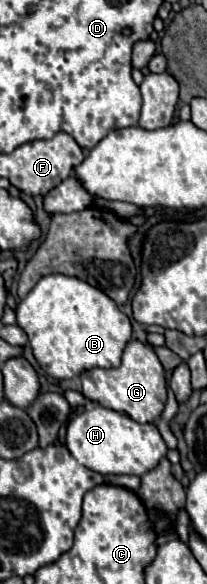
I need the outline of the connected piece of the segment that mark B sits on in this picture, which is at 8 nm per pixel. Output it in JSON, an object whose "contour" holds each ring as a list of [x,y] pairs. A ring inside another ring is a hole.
{"contour":[[[64,274],[44,276],[30,290],[30,294],[18,304],[16,320],[18,326],[28,334],[36,360],[54,378],[74,378],[90,368],[118,368],[124,346],[132,336],[132,326],[128,316],[120,312],[120,308],[102,290],[96,290],[94,286],[90,286],[80,278],[72,278]]]}

